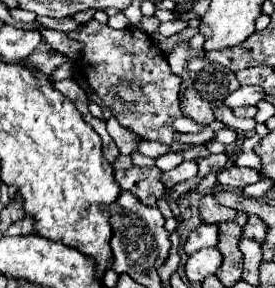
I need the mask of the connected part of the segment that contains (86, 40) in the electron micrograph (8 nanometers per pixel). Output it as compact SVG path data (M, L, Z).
M92 19L80 25L78 29L70 31L68 37L84 45L82 55L78 59L78 67L86 75L88 85L104 101L104 105L116 111L114 115L124 127L132 129L142 139L166 143L170 151L184 153L186 149L194 147L192 143L180 143L174 139L178 131L174 129L172 123L174 119L182 117L182 109L180 109L182 81L178 79L178 75L170 71L170 65L166 63L166 55L162 59L158 47L152 47L152 39L148 33L140 31L138 27L126 27L118 31Z

